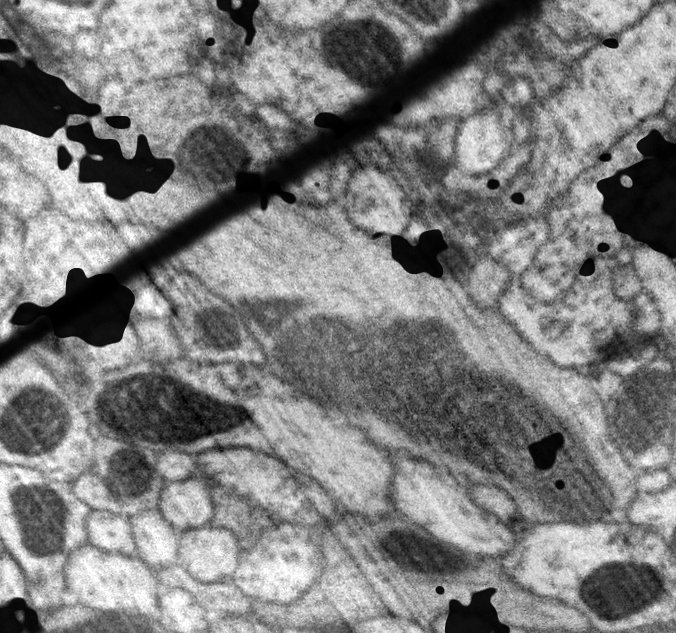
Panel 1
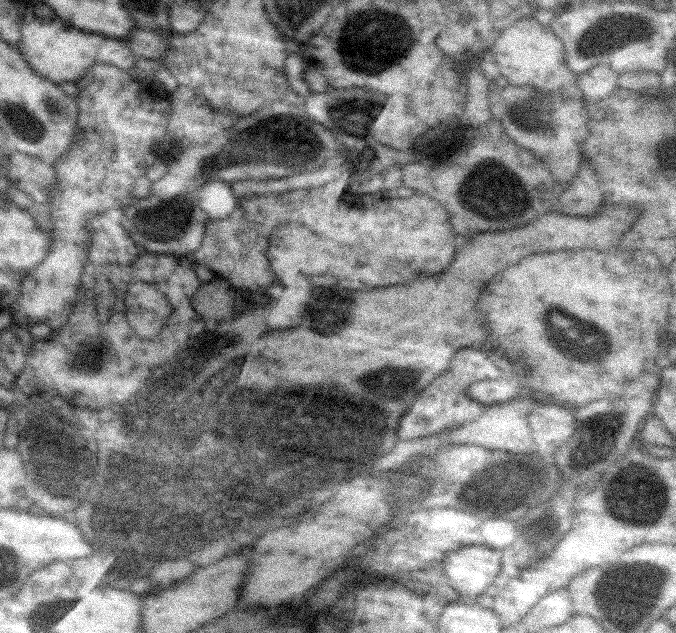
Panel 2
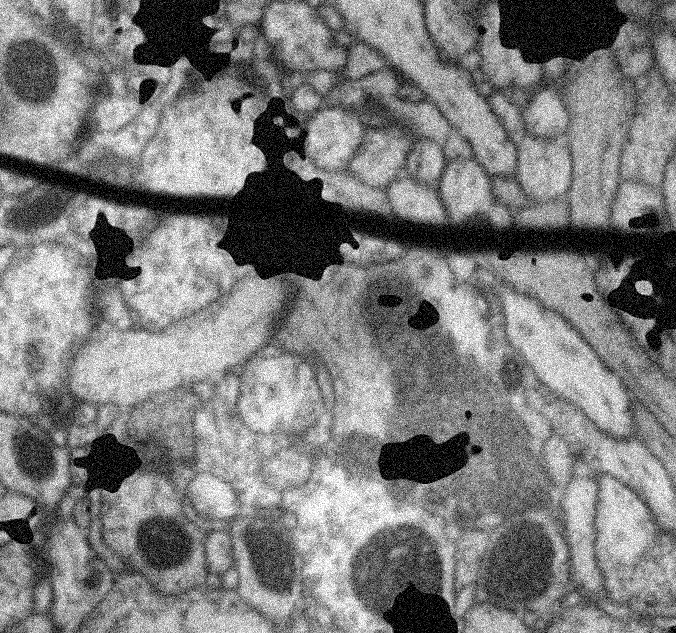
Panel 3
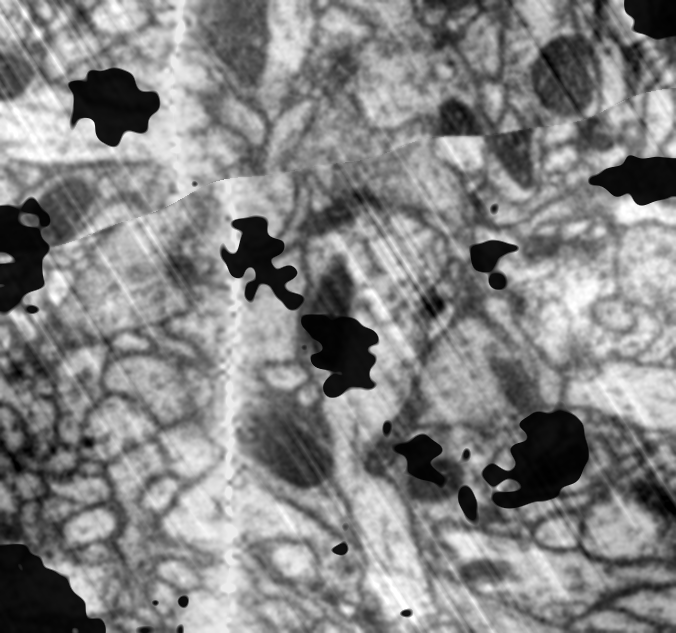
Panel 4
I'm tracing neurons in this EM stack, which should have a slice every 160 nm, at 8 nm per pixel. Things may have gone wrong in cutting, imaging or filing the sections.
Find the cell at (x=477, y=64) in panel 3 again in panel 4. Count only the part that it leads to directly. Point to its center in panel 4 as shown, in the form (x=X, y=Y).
(x=97, y=524)

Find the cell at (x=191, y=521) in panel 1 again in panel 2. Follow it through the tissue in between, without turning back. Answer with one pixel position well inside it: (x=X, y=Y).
(x=471, y=571)

